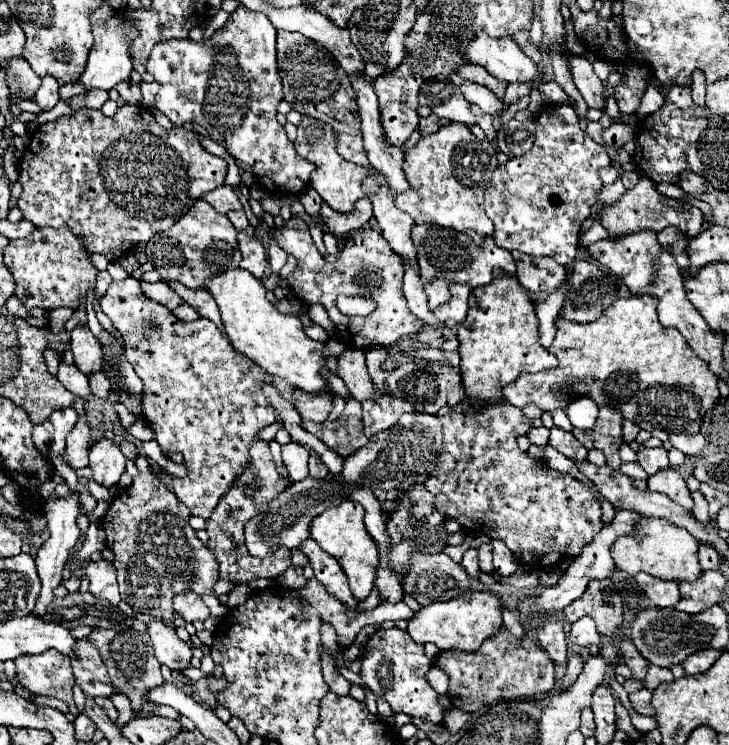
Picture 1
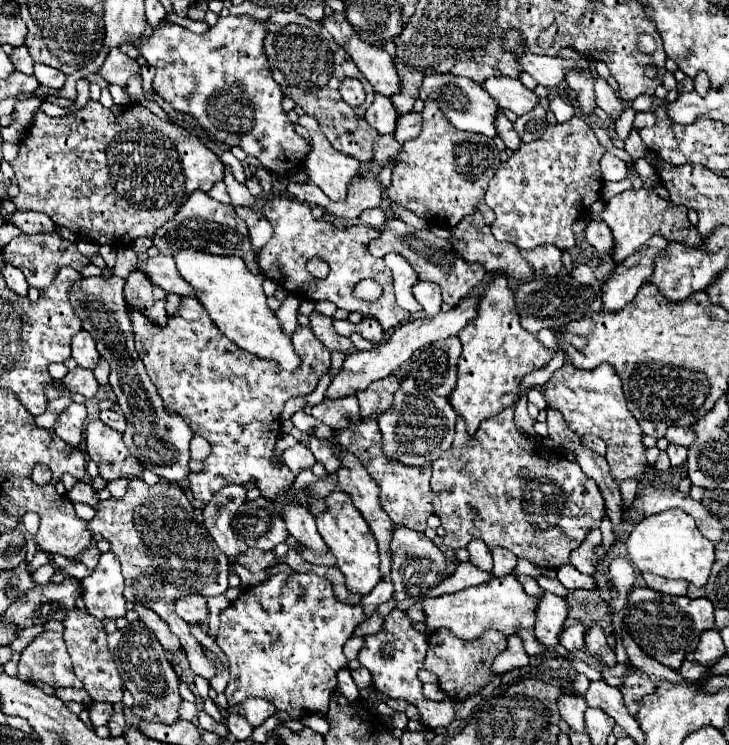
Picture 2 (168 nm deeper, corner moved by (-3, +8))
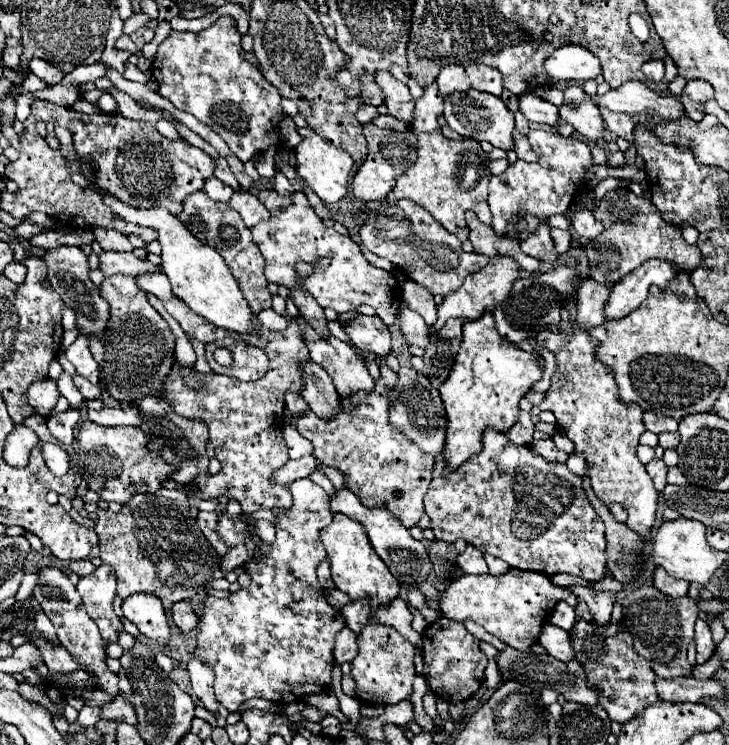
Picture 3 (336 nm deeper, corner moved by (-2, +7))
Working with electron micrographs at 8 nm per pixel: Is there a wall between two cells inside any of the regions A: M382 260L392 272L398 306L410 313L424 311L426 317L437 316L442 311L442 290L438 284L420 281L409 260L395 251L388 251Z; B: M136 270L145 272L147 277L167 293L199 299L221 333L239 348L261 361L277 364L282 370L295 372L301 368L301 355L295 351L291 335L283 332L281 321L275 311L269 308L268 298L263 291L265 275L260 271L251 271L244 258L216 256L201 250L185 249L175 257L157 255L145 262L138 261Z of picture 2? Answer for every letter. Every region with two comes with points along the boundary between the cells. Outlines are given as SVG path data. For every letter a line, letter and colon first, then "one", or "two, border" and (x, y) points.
A: two, border (419, 280), (411, 290), (422, 310)
B: two, border (174, 257), (178, 273), (195, 290), (196, 296)

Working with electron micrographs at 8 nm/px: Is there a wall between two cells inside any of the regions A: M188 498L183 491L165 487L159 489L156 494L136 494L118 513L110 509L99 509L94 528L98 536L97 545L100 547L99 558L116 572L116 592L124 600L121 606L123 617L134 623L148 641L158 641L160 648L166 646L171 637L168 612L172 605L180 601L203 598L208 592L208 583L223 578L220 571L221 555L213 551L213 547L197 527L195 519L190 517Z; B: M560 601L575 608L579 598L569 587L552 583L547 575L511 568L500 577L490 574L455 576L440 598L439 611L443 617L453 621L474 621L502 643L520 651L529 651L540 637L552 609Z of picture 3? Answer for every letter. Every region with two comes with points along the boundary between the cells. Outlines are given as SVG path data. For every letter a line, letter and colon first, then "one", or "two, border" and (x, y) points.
A: two, border (123, 599), (129, 594), (140, 591), (154, 594), (167, 613)
B: one

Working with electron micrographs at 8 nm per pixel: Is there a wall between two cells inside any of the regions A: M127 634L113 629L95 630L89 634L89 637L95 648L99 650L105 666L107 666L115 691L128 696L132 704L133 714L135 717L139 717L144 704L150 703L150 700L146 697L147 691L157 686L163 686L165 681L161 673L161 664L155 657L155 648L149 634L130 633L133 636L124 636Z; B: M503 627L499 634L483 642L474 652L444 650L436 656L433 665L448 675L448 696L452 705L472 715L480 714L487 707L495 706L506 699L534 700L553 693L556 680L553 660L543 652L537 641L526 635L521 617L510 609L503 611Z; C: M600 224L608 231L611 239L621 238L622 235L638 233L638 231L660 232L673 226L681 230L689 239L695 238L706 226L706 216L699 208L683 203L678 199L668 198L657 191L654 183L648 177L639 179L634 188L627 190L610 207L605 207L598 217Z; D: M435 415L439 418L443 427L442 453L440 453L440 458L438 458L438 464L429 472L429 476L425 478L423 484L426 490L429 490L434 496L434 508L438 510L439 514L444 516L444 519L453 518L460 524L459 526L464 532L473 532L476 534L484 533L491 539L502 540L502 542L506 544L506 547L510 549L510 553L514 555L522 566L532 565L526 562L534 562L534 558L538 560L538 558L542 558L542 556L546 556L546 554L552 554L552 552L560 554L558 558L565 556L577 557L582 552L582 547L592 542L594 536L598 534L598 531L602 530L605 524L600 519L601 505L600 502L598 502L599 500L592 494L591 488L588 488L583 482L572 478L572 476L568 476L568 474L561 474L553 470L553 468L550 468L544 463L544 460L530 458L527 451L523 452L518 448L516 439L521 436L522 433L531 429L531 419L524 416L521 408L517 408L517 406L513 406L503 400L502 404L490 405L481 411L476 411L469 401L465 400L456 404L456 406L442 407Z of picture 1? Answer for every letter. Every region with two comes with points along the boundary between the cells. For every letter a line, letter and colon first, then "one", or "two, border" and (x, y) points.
A: one
B: two, border (502, 627), (505, 627), (514, 636), (520, 638), (525, 634)
C: one
D: one

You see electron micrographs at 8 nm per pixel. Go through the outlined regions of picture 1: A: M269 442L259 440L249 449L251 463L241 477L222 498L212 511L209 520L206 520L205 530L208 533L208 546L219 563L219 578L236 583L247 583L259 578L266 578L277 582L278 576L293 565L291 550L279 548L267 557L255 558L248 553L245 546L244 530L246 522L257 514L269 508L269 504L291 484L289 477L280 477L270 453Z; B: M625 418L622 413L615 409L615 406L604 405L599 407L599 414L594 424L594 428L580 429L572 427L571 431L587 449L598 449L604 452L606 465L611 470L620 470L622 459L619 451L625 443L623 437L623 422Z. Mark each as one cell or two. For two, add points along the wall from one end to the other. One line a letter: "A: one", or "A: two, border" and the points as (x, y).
A: one
B: one

